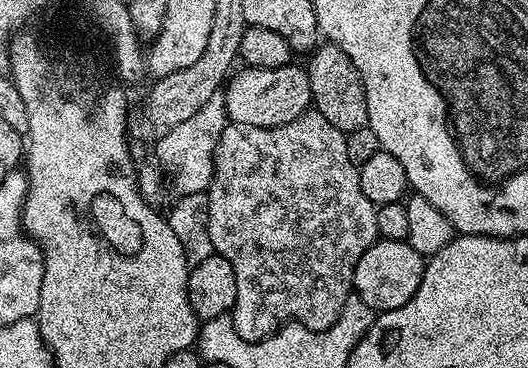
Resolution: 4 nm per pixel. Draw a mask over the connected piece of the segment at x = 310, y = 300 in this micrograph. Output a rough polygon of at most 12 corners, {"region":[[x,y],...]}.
{"region":[[230,124],[206,191],[242,340],[330,328],[378,241],[344,131]]}

